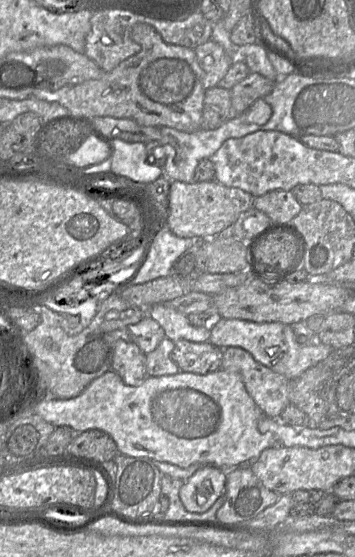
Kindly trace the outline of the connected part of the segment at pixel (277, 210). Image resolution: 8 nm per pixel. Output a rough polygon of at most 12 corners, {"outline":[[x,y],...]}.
{"outline":[[292,191],[255,197],[272,222],[291,222],[302,209]]}

